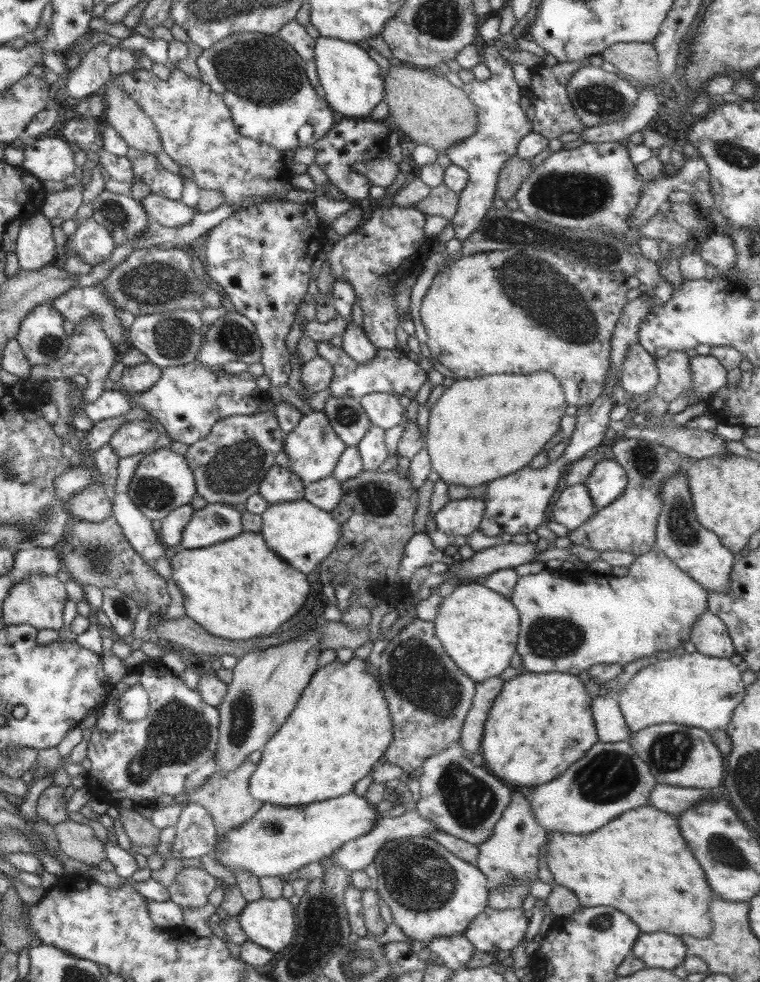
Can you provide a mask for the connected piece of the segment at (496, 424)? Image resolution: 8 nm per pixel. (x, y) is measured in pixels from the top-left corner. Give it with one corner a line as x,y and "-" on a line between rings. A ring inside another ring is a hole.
538,371
524,376
518,374
495,374
475,379
455,379
429,411
426,448
431,468
446,484
474,488
495,479
519,472
530,465
534,456
546,446
546,442
560,433
560,419
569,404
562,385
548,371

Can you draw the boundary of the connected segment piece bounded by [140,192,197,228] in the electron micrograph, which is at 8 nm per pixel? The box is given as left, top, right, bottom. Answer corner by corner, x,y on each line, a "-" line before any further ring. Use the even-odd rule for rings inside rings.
152,192
140,203
149,217
170,228
188,224
197,212
181,200
170,200

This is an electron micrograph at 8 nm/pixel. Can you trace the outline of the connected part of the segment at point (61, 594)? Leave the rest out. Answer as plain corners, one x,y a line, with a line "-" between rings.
29,574
26,578
21,578
4,599
3,621
6,625
11,624
30,624
34,628
52,628
60,630
63,625
63,609
68,596
64,583
56,575

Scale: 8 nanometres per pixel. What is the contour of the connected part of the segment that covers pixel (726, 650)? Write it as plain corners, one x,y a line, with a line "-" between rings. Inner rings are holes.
708,611
702,613
694,621
694,624
691,626
689,640
694,643
698,652
705,654
706,656
724,657
725,659
729,659
735,654
735,648
732,639
727,633
726,625
718,618
718,616

